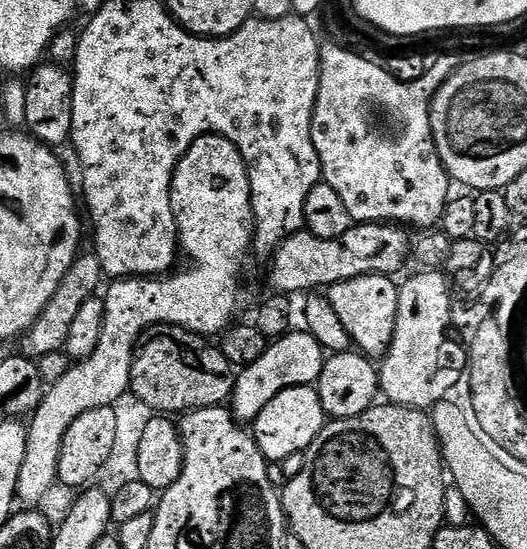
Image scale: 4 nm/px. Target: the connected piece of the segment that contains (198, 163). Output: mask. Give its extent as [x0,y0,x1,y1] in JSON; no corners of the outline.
[17,135,255,505]

